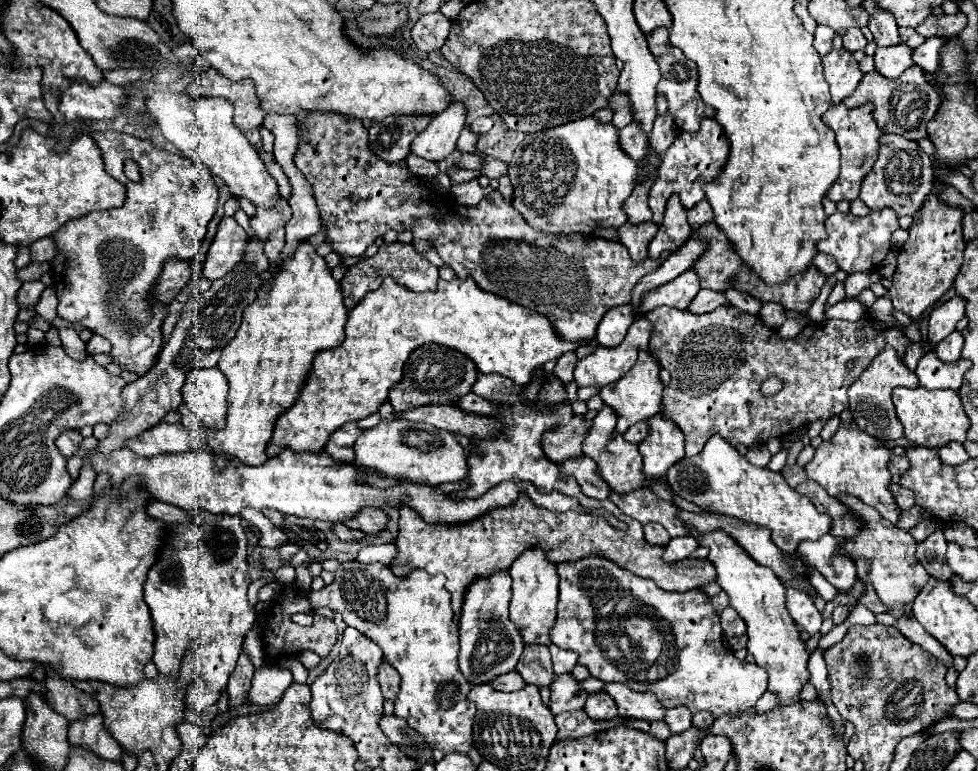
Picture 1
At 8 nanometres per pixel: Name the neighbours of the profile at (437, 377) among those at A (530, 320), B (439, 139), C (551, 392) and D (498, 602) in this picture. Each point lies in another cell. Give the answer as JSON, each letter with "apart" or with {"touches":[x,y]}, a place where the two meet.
{"A":{"touches":[433,343]},"B":"apart","C":{"touches":[474,383]},"D":"apart"}

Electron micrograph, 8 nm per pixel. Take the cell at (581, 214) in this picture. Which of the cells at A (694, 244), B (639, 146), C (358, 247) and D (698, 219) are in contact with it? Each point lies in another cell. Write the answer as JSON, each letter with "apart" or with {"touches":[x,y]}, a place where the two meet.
{"A":"apart","B":{"touches":[623,150]},"C":{"touches":[533,227]},"D":"apart"}

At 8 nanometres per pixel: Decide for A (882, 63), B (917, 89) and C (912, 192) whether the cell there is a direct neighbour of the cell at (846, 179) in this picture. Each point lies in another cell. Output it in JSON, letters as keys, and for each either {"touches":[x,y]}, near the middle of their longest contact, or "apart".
{"A":"apart","B":{"touches":[873,112]},"C":{"touches":[873,166]}}

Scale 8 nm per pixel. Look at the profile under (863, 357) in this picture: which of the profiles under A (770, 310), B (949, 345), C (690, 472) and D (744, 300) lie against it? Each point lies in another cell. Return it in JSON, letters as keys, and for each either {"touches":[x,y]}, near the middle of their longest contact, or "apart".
{"A":{"touches":[767,325]},"B":"apart","C":{"touches":[709,439]},"D":{"touches":[744,312]}}

